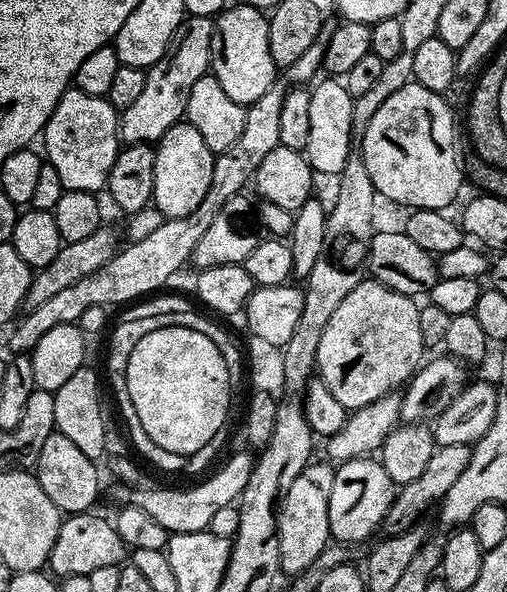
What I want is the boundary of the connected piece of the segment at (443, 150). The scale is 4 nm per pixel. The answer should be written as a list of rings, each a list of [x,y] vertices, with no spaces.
[[[411,83],[400,87],[400,91],[396,91],[396,95],[392,95],[388,99],[384,99],[384,103],[380,107],[380,111],[376,111],[376,115],[372,115],[372,119],[368,123],[368,127],[362,136],[362,158],[364,159],[364,167],[368,167],[368,175],[372,175],[372,183],[375,190],[379,194],[382,193],[390,201],[395,201],[398,205],[406,205],[405,207],[413,207],[415,209],[441,209],[445,210],[446,205],[450,205],[458,197],[458,188],[464,185],[462,175],[462,167],[460,164],[459,150],[454,150],[454,117],[450,114],[450,109],[446,106],[447,98],[440,93],[433,93],[424,87],[420,87],[416,83]]]

